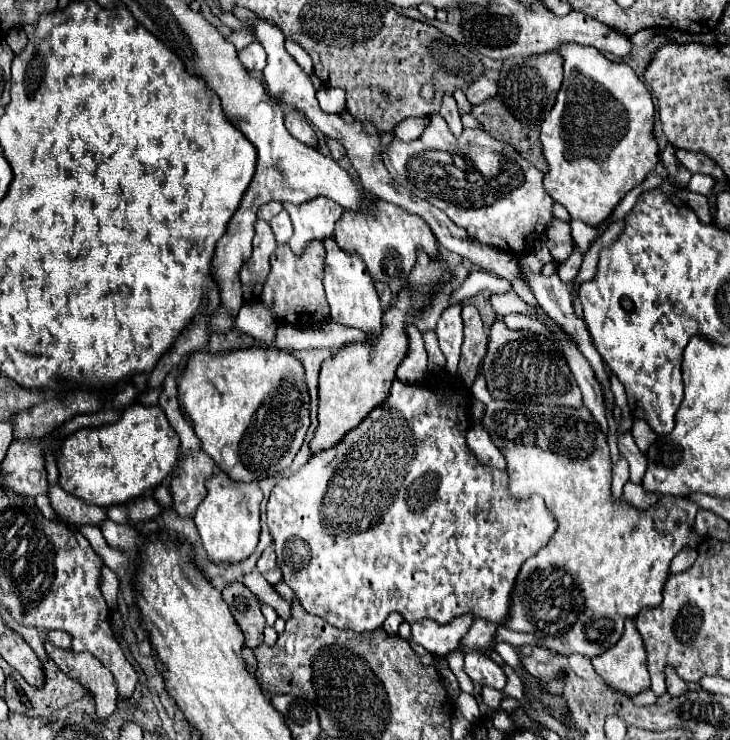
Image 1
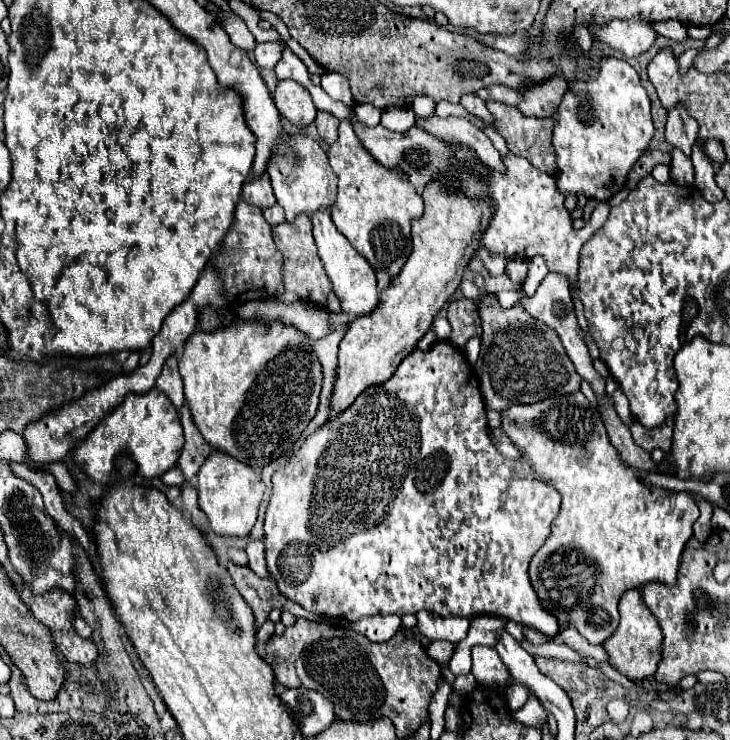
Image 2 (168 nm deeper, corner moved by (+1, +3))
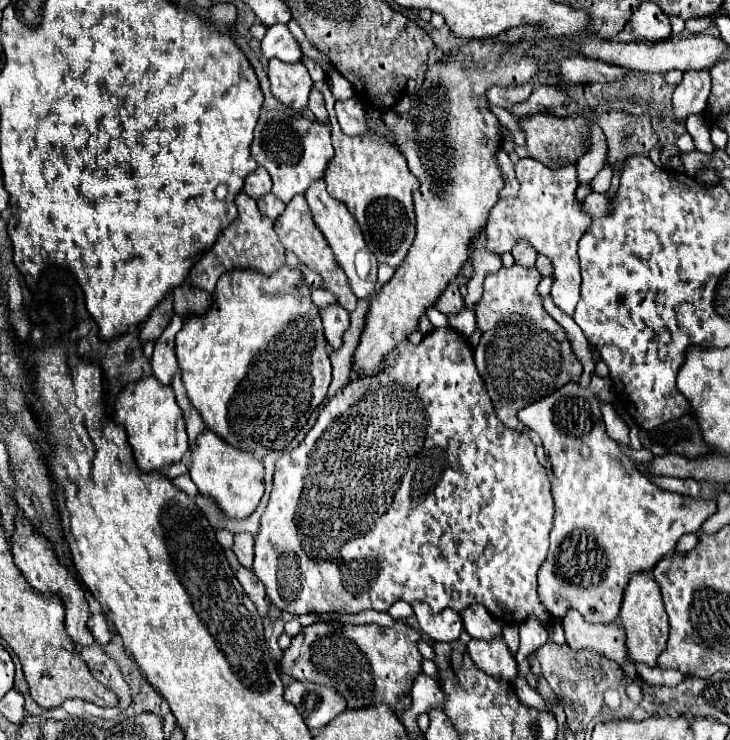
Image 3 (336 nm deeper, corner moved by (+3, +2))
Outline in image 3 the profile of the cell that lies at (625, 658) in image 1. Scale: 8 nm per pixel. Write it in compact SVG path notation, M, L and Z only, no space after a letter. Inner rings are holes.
M635 573L635 577L631 577L629 585L625 587L625 595L621 603L619 625L625 629L625 647L627 647L629 659L633 663L655 667L657 657L665 649L665 643L669 637L669 625L667 625L667 613L663 611L659 587L651 579L651 573Z

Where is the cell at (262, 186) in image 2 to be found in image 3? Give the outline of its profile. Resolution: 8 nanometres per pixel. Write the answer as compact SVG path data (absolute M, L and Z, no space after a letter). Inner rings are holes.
M257 167L257 169L245 179L243 191L247 191L247 195L253 197L253 199L261 199L263 195L267 195L267 193L271 191L271 177L267 175L267 169Z

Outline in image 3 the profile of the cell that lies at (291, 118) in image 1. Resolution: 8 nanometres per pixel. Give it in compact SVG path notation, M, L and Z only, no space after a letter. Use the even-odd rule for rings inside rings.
M271 59L269 61L269 81L271 81L273 97L281 101L285 107L297 113L303 113L307 109L309 91L313 87L313 81L303 63L287 65L279 59Z

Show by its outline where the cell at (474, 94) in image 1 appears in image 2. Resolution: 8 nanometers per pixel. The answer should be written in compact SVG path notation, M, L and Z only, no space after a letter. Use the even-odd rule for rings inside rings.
M489 86L489 88L485 88L485 100L497 100L503 104L517 106L521 100L521 94L507 86Z

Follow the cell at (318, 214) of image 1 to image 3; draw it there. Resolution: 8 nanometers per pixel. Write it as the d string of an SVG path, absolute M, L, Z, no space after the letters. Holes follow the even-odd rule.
M261 111L255 127L255 139L251 143L251 155L265 167L273 179L273 195L283 203L289 203L295 195L303 195L311 183L325 177L327 165L333 159L331 127L303 117L291 117L281 111Z

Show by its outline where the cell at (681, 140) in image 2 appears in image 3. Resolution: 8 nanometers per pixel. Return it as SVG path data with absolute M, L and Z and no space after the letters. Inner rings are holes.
M687 71L681 85L673 93L673 115L677 123L685 123L689 115L701 115L705 111L711 93L709 71Z

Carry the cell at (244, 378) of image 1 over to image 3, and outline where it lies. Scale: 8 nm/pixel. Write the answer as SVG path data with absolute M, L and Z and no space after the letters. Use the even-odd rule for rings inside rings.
M283 267L283 271L277 271L273 277L263 277L254 269L235 269L219 279L215 303L203 319L185 319L185 325L177 335L177 363L179 367L187 367L187 371L181 371L183 385L207 429L231 447L261 459L269 451L285 449L307 423L309 415L327 397L331 363L325 345L327 341L323 337L319 313L309 299L309 287L301 283L301 273ZM263 291L277 295L277 299L263 299ZM213 371L227 371L227 377L213 377ZM297 401L307 401L307 407L295 407Z

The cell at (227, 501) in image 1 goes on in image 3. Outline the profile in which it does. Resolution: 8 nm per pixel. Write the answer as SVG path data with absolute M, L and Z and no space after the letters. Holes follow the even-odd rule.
M203 431L197 445L191 449L189 475L203 497L217 503L221 513L229 519L247 519L263 497L263 463L243 451L233 451L213 431Z

